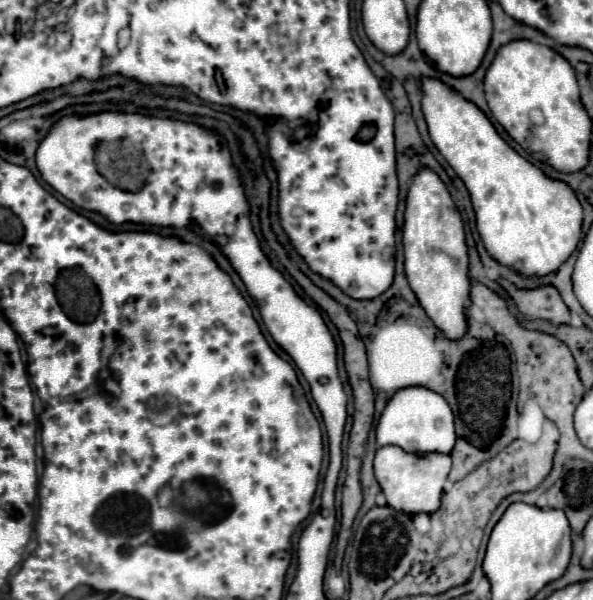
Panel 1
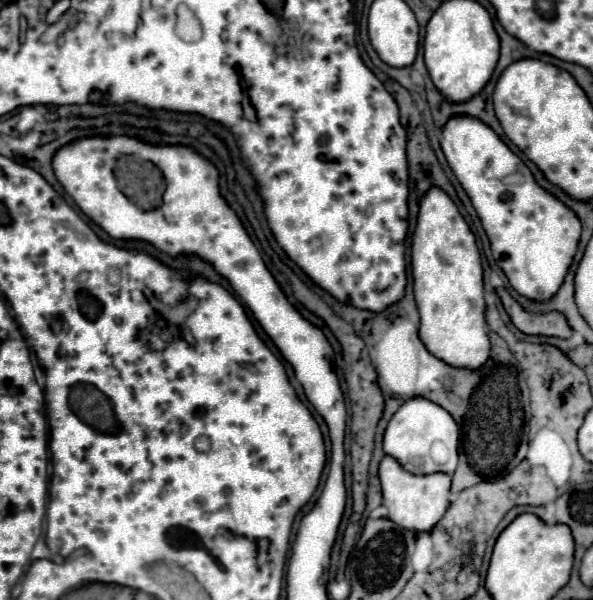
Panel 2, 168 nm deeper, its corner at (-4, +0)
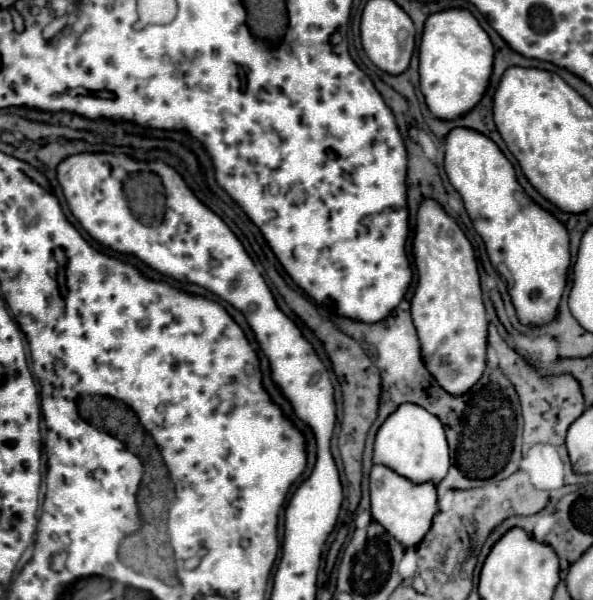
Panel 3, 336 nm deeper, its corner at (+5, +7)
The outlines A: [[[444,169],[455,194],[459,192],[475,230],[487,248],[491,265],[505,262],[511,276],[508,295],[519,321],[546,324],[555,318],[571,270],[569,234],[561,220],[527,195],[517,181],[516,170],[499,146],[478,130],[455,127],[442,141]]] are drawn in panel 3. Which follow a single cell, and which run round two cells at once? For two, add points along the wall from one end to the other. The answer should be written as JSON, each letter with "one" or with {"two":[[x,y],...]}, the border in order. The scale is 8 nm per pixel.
{"A":"one"}

